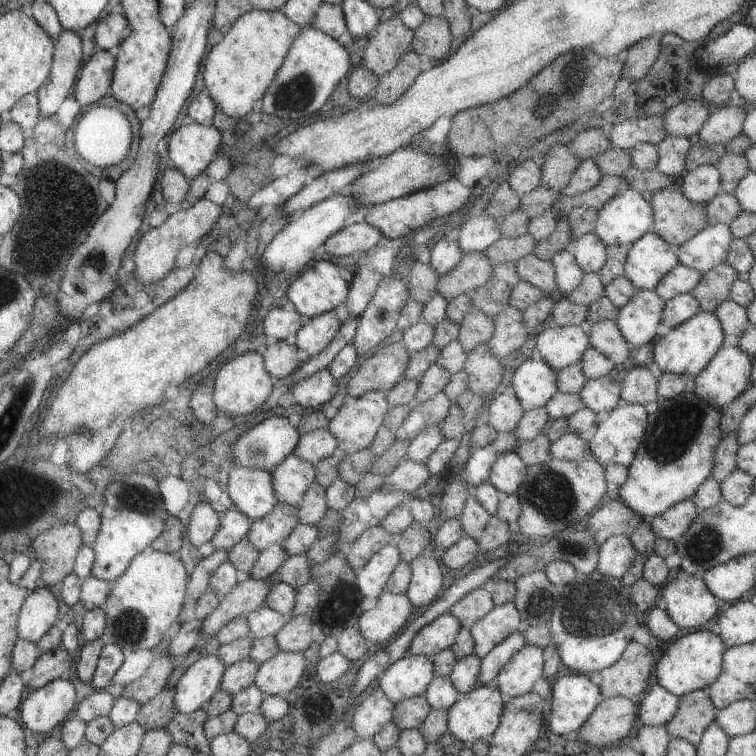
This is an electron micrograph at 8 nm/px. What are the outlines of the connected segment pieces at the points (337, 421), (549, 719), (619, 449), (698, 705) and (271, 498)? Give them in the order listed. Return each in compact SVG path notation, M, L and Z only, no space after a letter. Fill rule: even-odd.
M369 391L353 404L341 405L326 426L337 440L337 449L350 455L367 448L390 407L386 391Z
M562 671L551 681L551 706L544 716L544 729L557 735L575 732L602 699L591 676Z
M620 402L608 415L596 424L595 432L588 440L588 453L600 465L611 463L628 467L646 427L644 405Z
M695 689L679 697L677 710L664 727L670 738L683 739L696 746L716 711L708 694L703 689Z
M234 464L226 484L231 507L243 512L253 521L271 512L277 504L271 484L271 473L269 470Z

